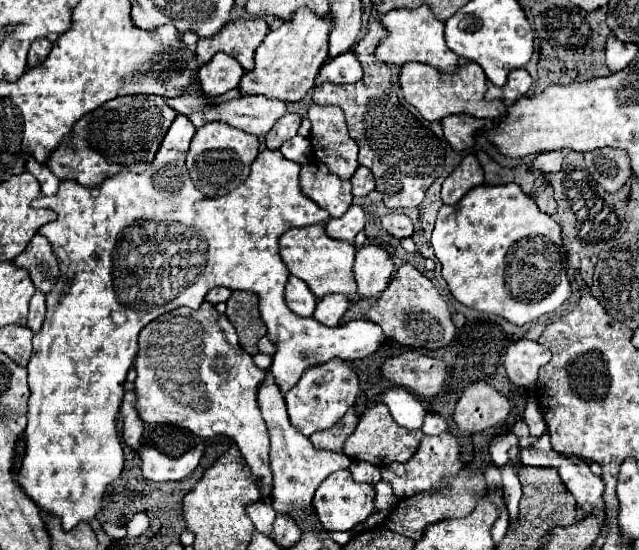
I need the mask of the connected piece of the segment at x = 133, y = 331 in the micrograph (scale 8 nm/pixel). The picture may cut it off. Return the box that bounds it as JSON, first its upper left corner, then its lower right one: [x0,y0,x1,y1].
[18,116,384,532]

